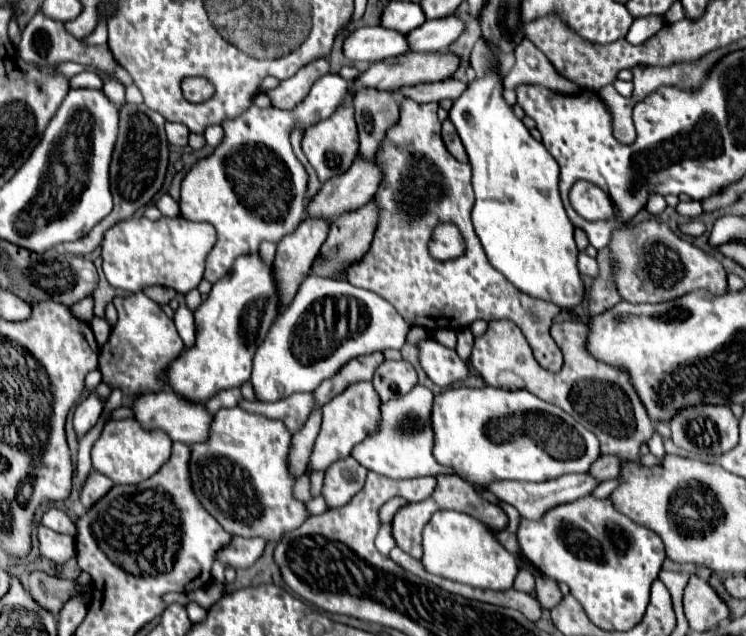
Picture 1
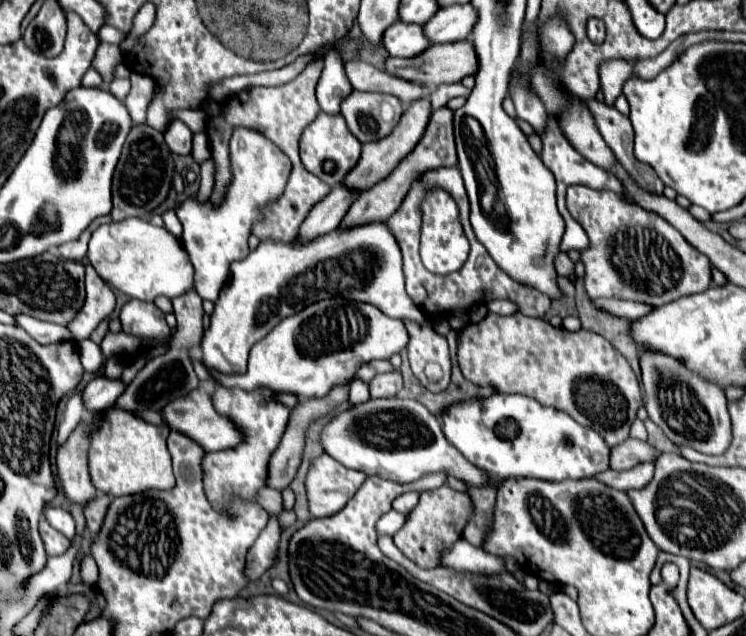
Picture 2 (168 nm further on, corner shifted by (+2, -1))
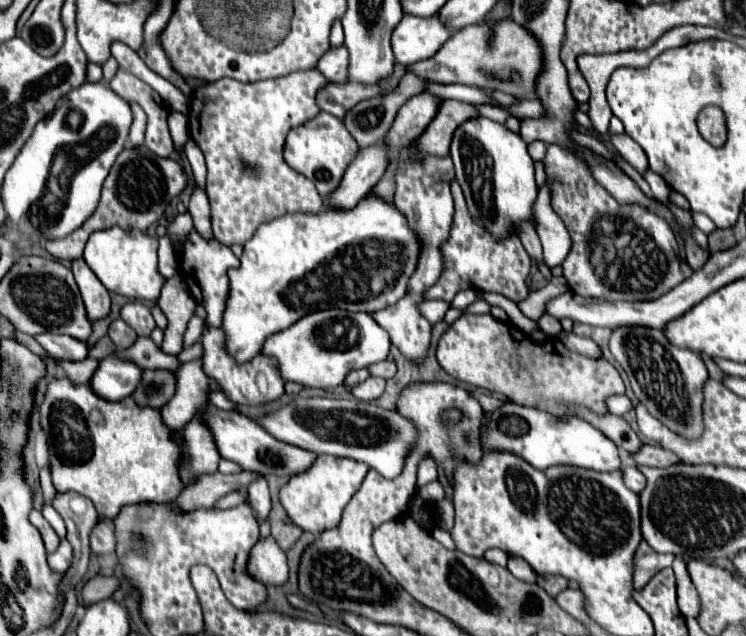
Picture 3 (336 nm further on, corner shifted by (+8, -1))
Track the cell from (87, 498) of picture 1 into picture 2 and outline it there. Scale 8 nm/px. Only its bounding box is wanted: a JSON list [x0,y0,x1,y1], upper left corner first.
[85,494,111,536]

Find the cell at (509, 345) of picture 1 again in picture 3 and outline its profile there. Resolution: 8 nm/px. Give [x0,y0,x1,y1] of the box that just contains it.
[437,312,625,418]

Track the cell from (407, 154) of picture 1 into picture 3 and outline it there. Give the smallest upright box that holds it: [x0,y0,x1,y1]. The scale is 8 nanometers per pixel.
[423,180,531,302]

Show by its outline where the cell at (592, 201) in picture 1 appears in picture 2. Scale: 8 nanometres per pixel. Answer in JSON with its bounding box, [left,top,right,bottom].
[567,186,711,306]

